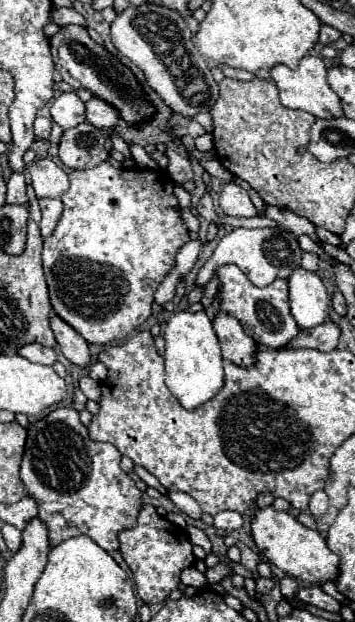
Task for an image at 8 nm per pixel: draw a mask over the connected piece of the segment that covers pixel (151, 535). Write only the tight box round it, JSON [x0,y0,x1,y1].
[119,506,195,604]

